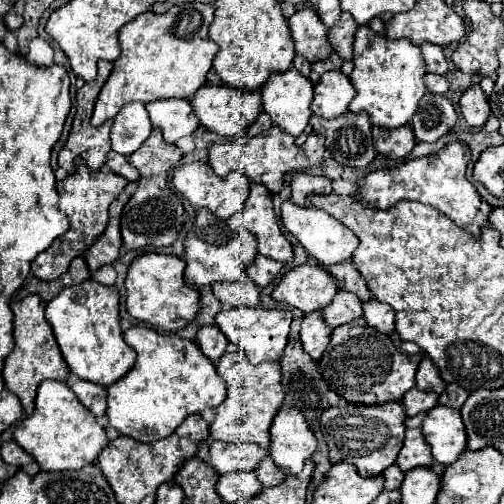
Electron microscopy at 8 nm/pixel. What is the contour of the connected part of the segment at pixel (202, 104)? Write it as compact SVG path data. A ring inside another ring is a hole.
M220 85L220 87L200 87L194 95L194 99L190 101L194 115L200 119L200 125L212 133L224 135L224 137L234 137L240 135L244 129L250 127L250 123L260 115L262 111L262 97L258 93L248 93L248 91L240 91L228 85Z

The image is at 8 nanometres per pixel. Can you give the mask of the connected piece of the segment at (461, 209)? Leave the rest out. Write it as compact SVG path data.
M454 141L448 143L444 149L430 157L412 159L400 165L398 169L378 169L364 179L358 181L360 201L364 205L390 209L394 203L408 199L408 201L420 201L424 205L436 207L442 213L446 213L458 227L474 235L476 239L482 233L482 227L488 223L488 215L492 213L492 207L478 195L474 185L466 179L466 167L470 161L470 149L466 143Z

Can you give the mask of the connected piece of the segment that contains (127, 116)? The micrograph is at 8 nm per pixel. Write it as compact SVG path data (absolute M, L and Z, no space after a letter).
M128 103L114 119L110 141L112 149L122 155L132 155L152 133L152 123L144 103Z

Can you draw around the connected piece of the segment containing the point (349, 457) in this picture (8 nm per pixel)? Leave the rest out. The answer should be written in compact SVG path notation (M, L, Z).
M340 401L336 407L328 407L320 417L320 429L328 443L330 463L352 463L362 477L382 475L384 469L394 465L404 443L404 407L402 403L384 403L376 407L354 405Z

